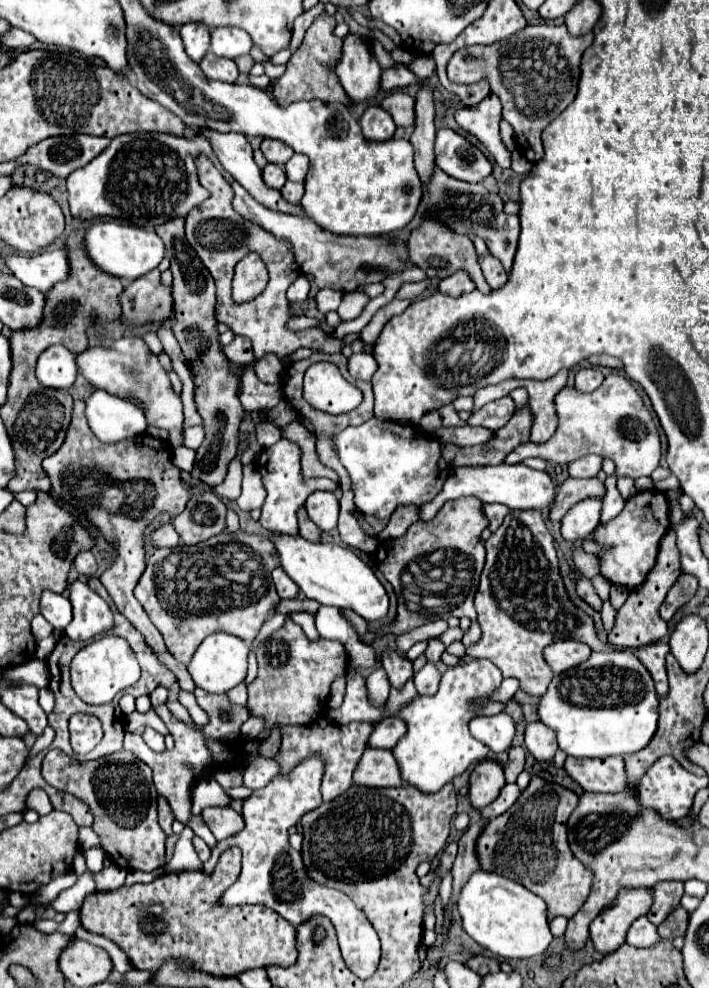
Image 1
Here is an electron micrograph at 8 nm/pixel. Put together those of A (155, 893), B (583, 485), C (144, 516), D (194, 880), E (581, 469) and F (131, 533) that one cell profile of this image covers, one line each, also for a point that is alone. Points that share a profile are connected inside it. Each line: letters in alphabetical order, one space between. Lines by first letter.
A D
B
C F
E

